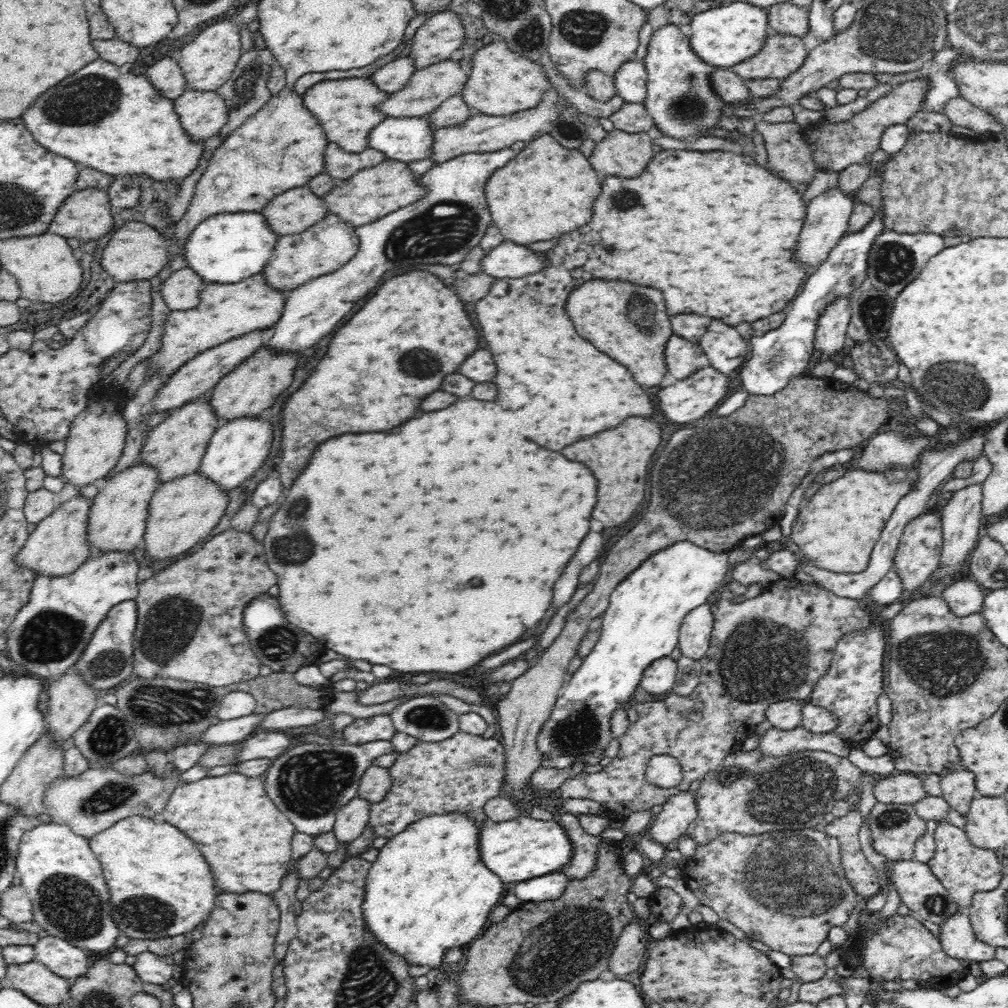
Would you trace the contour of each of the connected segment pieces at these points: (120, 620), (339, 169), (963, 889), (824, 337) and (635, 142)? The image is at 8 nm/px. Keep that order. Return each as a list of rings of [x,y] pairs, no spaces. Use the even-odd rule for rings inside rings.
[[[126,600],[108,611],[106,618],[96,627],[92,640],[84,649],[79,661],[70,670],[77,670],[82,678],[94,688],[104,690],[119,686],[122,680],[133,678],[134,633],[138,624],[138,605],[135,600]]]
[[[330,143],[325,152],[325,172],[338,180],[349,179],[357,172],[375,167],[384,162],[387,156],[374,148],[368,147],[364,152],[346,152],[339,144]]]
[[[942,820],[933,833],[935,838],[934,856],[928,860],[934,876],[949,892],[952,902],[957,907],[968,908],[972,897],[980,891],[991,891],[998,888],[1003,877],[1003,865],[996,856],[995,850],[978,848],[968,840],[965,829]]]
[[[846,297],[836,299],[818,319],[815,350],[824,354],[824,359],[831,359],[844,348],[847,328],[851,319],[850,300]]]
[[[620,129],[608,131],[604,140],[598,141],[589,157],[599,180],[606,177],[632,178],[640,176],[651,160],[653,133],[627,133]]]

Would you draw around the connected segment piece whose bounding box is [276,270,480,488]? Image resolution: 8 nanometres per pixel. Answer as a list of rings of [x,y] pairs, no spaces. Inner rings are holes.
[[[416,270],[386,280],[364,308],[334,334],[326,356],[320,360],[312,376],[286,402],[282,412],[282,462],[276,468],[283,486],[290,488],[294,484],[320,442],[346,432],[384,432],[414,418],[420,402],[434,390],[440,390],[444,376],[456,372],[476,348],[480,348],[478,332],[464,302],[438,276]]]

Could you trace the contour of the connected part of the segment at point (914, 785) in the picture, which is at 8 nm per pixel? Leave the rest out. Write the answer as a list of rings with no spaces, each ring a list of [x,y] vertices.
[[[896,772],[876,779],[872,793],[876,802],[884,804],[909,804],[926,796],[920,775]]]

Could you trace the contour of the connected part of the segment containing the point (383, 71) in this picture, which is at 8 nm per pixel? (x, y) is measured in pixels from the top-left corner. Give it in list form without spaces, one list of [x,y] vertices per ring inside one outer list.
[[[399,58],[380,67],[370,77],[380,90],[395,93],[404,88],[410,77],[418,70],[412,58]]]

